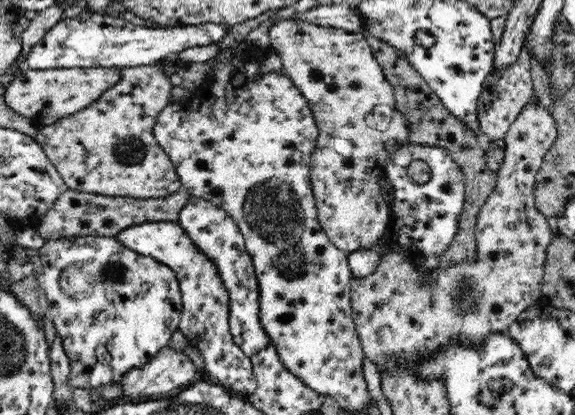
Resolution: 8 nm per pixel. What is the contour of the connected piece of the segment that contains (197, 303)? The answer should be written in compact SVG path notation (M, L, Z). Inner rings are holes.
M159 221L135 225L116 235L126 247L133 249L143 256L150 256L161 264L172 268L180 281L180 292L182 292L182 309L178 329L188 340L188 345L200 350L204 356L204 369L210 377L218 379L219 384L238 396L249 397L257 388L257 381L254 377L254 370L251 359L236 345L233 340L228 318L229 318L229 297L223 281L220 279L215 265L194 245L178 221Z

